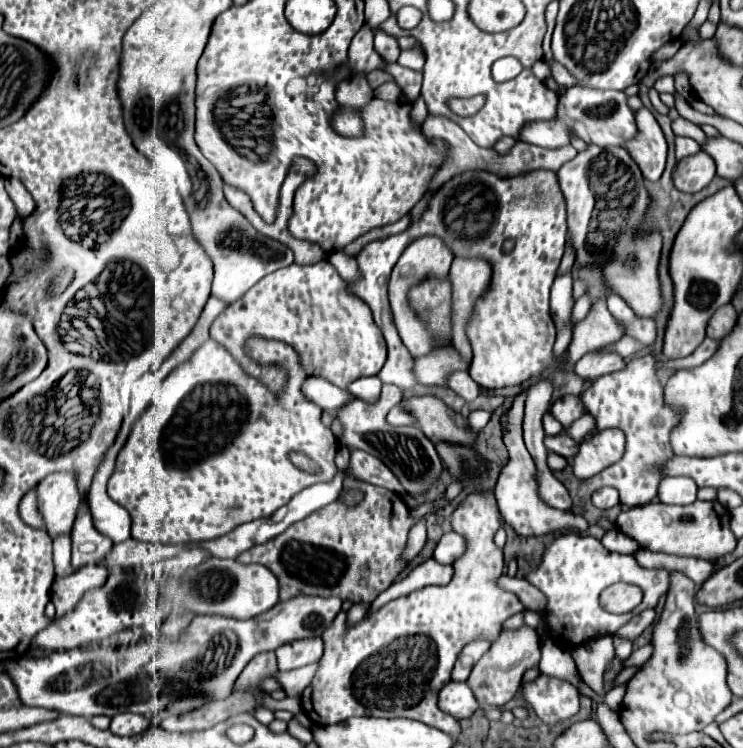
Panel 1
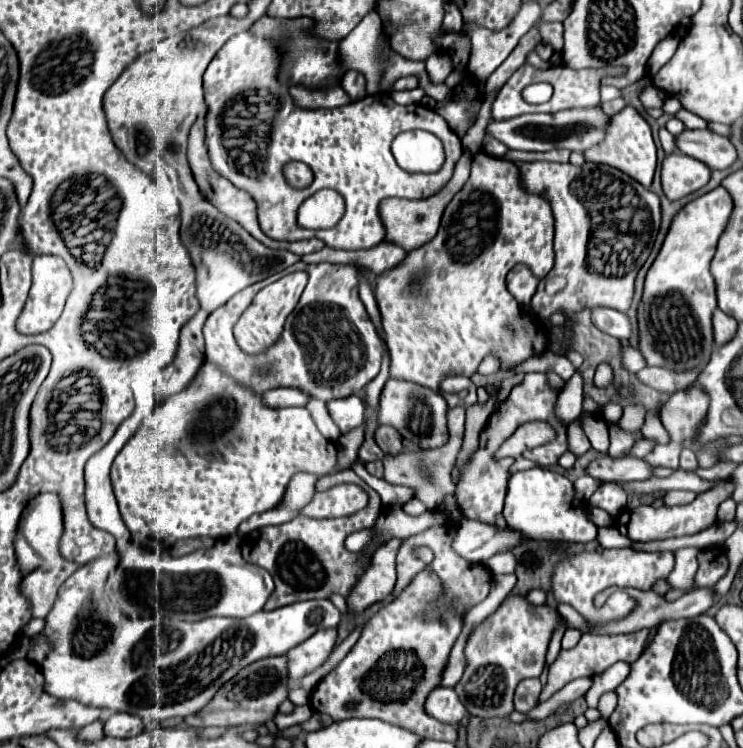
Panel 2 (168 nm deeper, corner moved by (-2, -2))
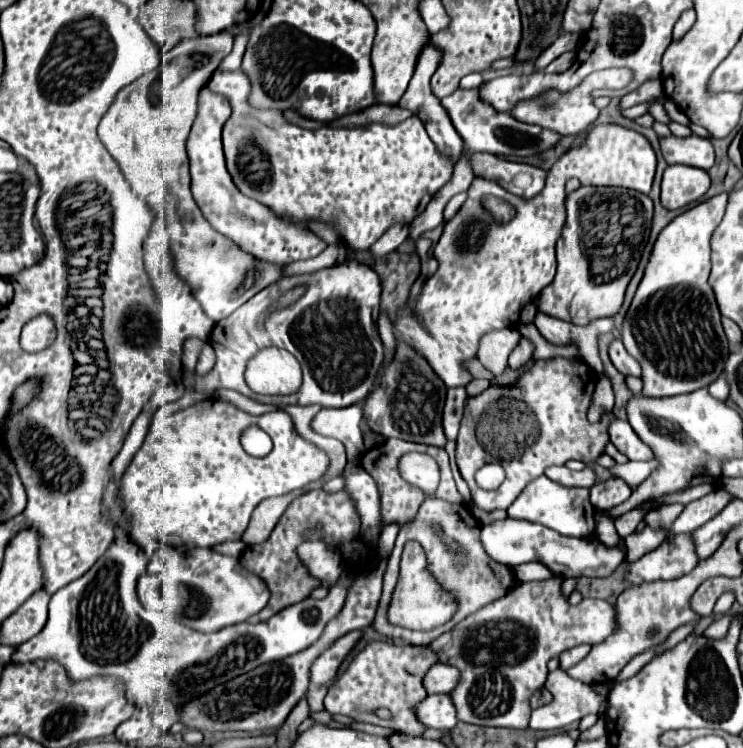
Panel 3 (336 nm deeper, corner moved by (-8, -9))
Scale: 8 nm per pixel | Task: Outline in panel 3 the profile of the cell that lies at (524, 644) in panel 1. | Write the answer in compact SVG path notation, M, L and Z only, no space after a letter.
M558 576L542 582L524 582L430 644L432 650L436 648L440 662L460 670L460 682L450 694L460 722L528 728L532 712L528 698L544 686L548 660L580 644L600 644L616 632L614 604L584 598L578 606L570 606L560 594L560 584L562 578Z

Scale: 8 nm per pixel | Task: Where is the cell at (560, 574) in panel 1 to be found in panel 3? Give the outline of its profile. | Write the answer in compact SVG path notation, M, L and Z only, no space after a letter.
M678 534L676 538L668 538L668 542L656 550L644 554L640 560L628 562L624 580L628 586L656 580L674 580L688 574L696 564L698 558L692 554L692 536Z

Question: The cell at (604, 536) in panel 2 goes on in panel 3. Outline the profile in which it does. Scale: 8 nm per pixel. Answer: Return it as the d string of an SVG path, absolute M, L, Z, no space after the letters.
M598 512L596 520L598 520L596 538L598 538L600 542L604 542L606 546L618 546L620 536L618 536L618 532L614 530L614 520L612 520L612 518L608 518L604 512Z

